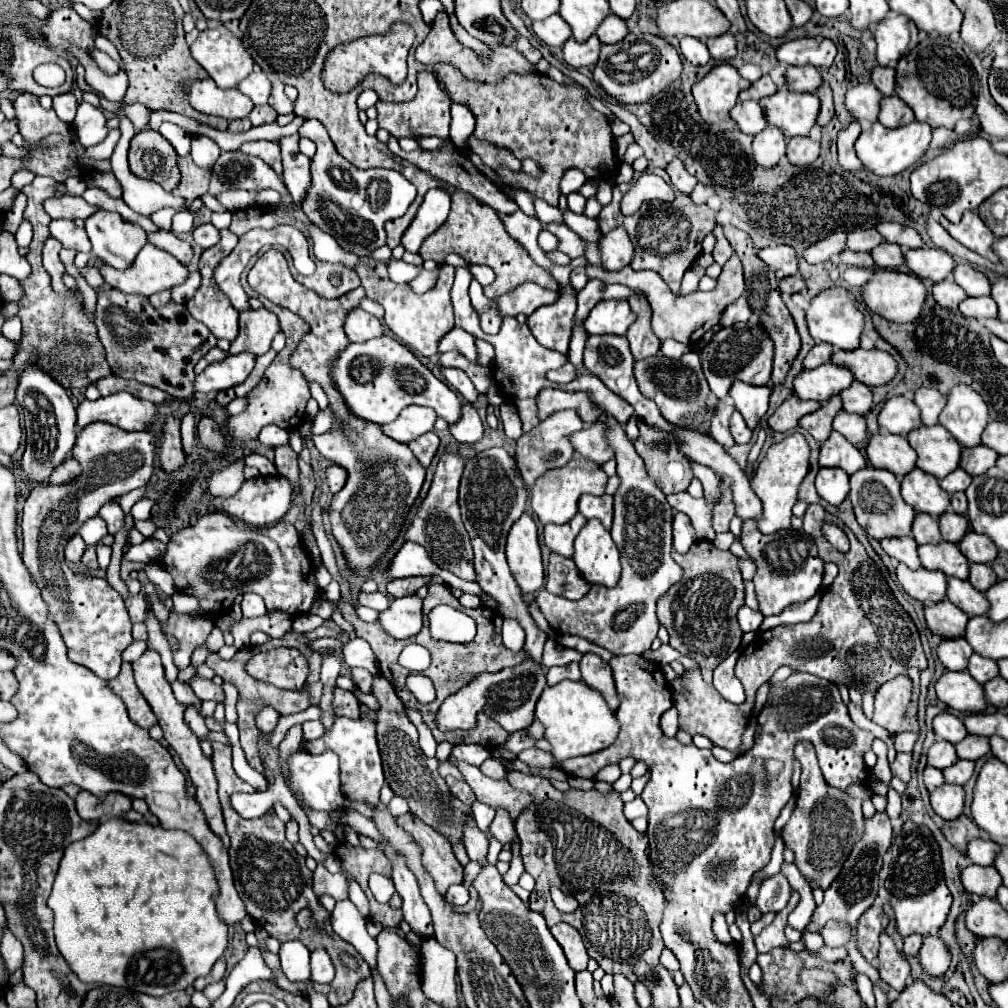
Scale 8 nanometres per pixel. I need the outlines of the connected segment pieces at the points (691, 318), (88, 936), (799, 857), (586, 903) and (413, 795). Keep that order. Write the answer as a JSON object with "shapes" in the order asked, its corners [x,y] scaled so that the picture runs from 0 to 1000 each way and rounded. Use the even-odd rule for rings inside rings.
{"shapes":[[[[726,253],[726,257],[722,257],[722,261],[716,265],[716,271],[714,275],[710,277],[712,283],[710,287],[702,289],[702,291],[685,291],[685,293],[679,293],[679,295],[671,295],[661,279],[651,271],[651,269],[629,269],[625,265],[617,267],[617,269],[599,269],[595,265],[589,265],[589,263],[583,263],[583,275],[589,277],[597,277],[597,279],[603,279],[603,281],[617,281],[617,283],[623,283],[627,287],[635,287],[641,291],[645,303],[647,303],[647,326],[649,330],[655,334],[655,336],[671,336],[671,338],[677,338],[677,340],[690,340],[692,336],[696,336],[696,332],[714,318],[714,313],[716,309],[720,307],[720,303],[728,301],[736,291],[738,291],[738,275],[736,275],[736,261],[732,257],[732,253]]],[[[107,813],[97,818],[93,826],[87,830],[69,836],[63,844],[63,850],[60,854],[60,862],[56,866],[54,882],[48,892],[48,900],[54,904],[54,926],[56,926],[56,938],[69,957],[69,961],[85,975],[99,975],[99,977],[113,977],[113,979],[125,979],[125,981],[137,981],[137,985],[145,987],[165,987],[171,983],[179,983],[188,979],[196,969],[202,969],[208,965],[210,957],[220,949],[226,938],[226,920],[220,916],[220,912],[214,906],[212,890],[216,888],[216,876],[212,874],[212,860],[208,858],[208,852],[204,850],[204,844],[183,824],[179,822],[161,822],[159,818],[149,818],[145,814],[129,816],[125,813]]],[[[804,735],[790,739],[790,753],[796,759],[794,783],[788,807],[776,822],[776,832],[778,838],[788,844],[790,860],[802,872],[804,880],[823,880],[843,848],[843,842],[857,826],[855,795],[859,793],[859,783],[855,779],[845,779],[839,785],[825,783],[813,767],[808,739]]],[[[516,765],[504,767],[504,777],[512,783],[518,783],[530,791],[530,797],[526,803],[522,803],[510,816],[514,834],[518,838],[518,850],[522,864],[532,872],[532,880],[526,888],[526,902],[540,908],[544,920],[562,914],[569,922],[575,924],[579,938],[583,941],[583,947],[593,953],[593,957],[605,965],[617,965],[627,975],[631,975],[631,967],[627,965],[627,959],[631,953],[641,953],[645,957],[653,957],[653,949],[659,941],[659,934],[655,928],[655,914],[659,904],[659,884],[651,876],[647,868],[647,856],[643,850],[643,830],[633,826],[625,814],[621,814],[617,807],[617,793],[615,789],[603,787],[595,789],[591,783],[575,785],[575,783],[563,783],[554,785],[548,781],[548,777],[536,769],[520,769]],[[532,838],[538,838],[542,846],[538,850],[532,850]],[[554,878],[562,886],[567,886],[573,892],[573,902],[569,906],[556,906],[548,892],[546,892],[546,880]]],[[[381,672],[371,674],[371,684],[369,688],[375,691],[379,705],[373,707],[373,717],[375,717],[375,739],[377,739],[377,749],[379,749],[379,759],[381,759],[381,771],[387,779],[387,783],[393,789],[399,789],[407,805],[419,813],[423,818],[433,822],[435,826],[440,826],[440,830],[450,838],[458,834],[458,822],[462,820],[462,809],[456,803],[450,803],[448,799],[448,789],[444,787],[442,775],[435,769],[435,755],[427,753],[419,747],[415,739],[415,727],[413,721],[405,715],[401,697],[393,689],[391,682],[387,676]]]]}

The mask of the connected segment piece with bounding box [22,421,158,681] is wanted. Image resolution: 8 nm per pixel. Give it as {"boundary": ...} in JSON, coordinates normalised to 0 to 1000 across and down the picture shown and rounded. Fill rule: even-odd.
{"boundary":[[[93,418],[93,422],[85,422],[85,426],[77,428],[73,441],[73,455],[83,467],[77,477],[73,475],[69,481],[62,483],[38,481],[24,499],[24,561],[40,582],[44,596],[50,600],[50,614],[62,628],[69,656],[87,662],[103,676],[109,676],[119,668],[119,650],[131,638],[131,618],[119,588],[111,584],[105,574],[73,568],[65,561],[63,545],[67,535],[77,529],[85,515],[97,511],[103,499],[143,483],[149,477],[155,438],[155,430],[149,428],[125,430],[103,418]]]}

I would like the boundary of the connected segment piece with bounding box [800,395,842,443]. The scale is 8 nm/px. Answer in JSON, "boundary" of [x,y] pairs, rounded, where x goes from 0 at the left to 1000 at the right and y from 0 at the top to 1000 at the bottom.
{"boundary":[[[829,392],[815,400],[815,404],[804,412],[794,416],[794,424],[798,424],[812,439],[817,439],[825,428],[825,416],[835,408],[835,396]]]}

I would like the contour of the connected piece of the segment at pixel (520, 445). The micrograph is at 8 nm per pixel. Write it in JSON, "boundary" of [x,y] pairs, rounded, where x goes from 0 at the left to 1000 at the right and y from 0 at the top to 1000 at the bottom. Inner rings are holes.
{"boundary":[[[554,408],[554,410],[546,412],[544,416],[540,416],[528,428],[520,430],[512,438],[512,457],[514,457],[514,465],[516,465],[524,485],[530,483],[530,477],[536,471],[540,471],[542,467],[546,467],[550,463],[558,463],[558,461],[562,461],[567,455],[569,443],[565,441],[565,432],[575,428],[575,426],[579,426],[579,420],[573,414],[573,410],[569,410],[569,408]]]}

